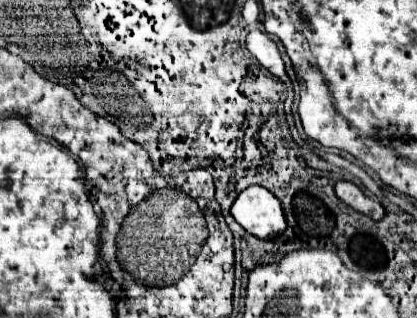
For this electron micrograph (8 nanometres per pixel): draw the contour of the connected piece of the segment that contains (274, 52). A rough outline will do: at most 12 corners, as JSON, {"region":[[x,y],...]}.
{"region":[[253,29],[247,49],[267,71],[285,81],[283,59],[267,33]]}

